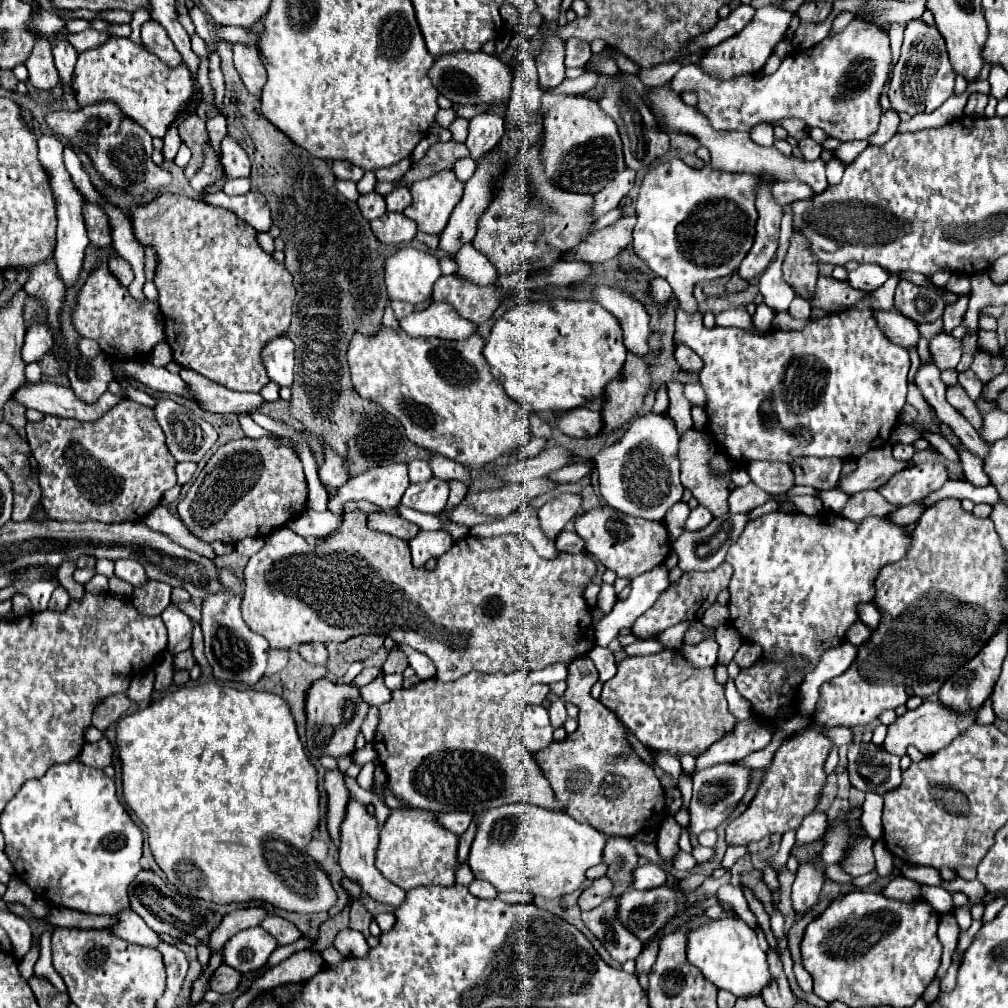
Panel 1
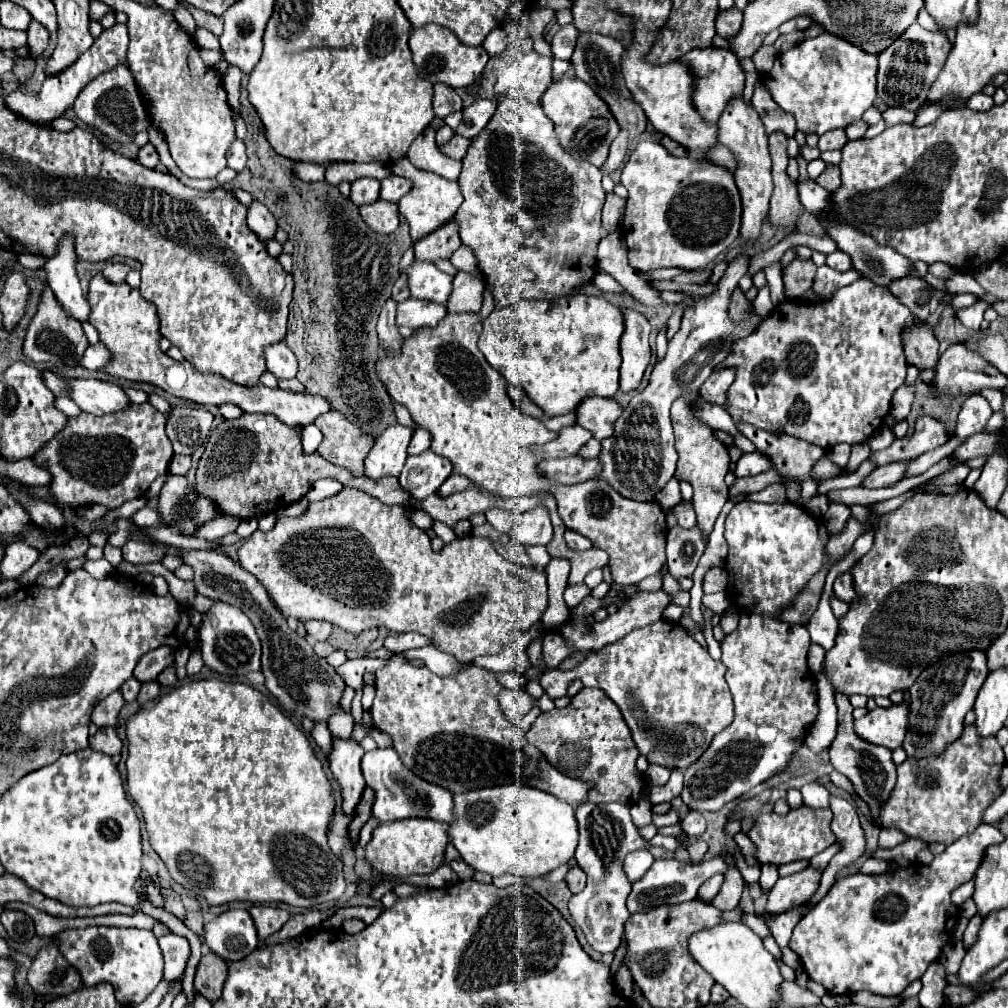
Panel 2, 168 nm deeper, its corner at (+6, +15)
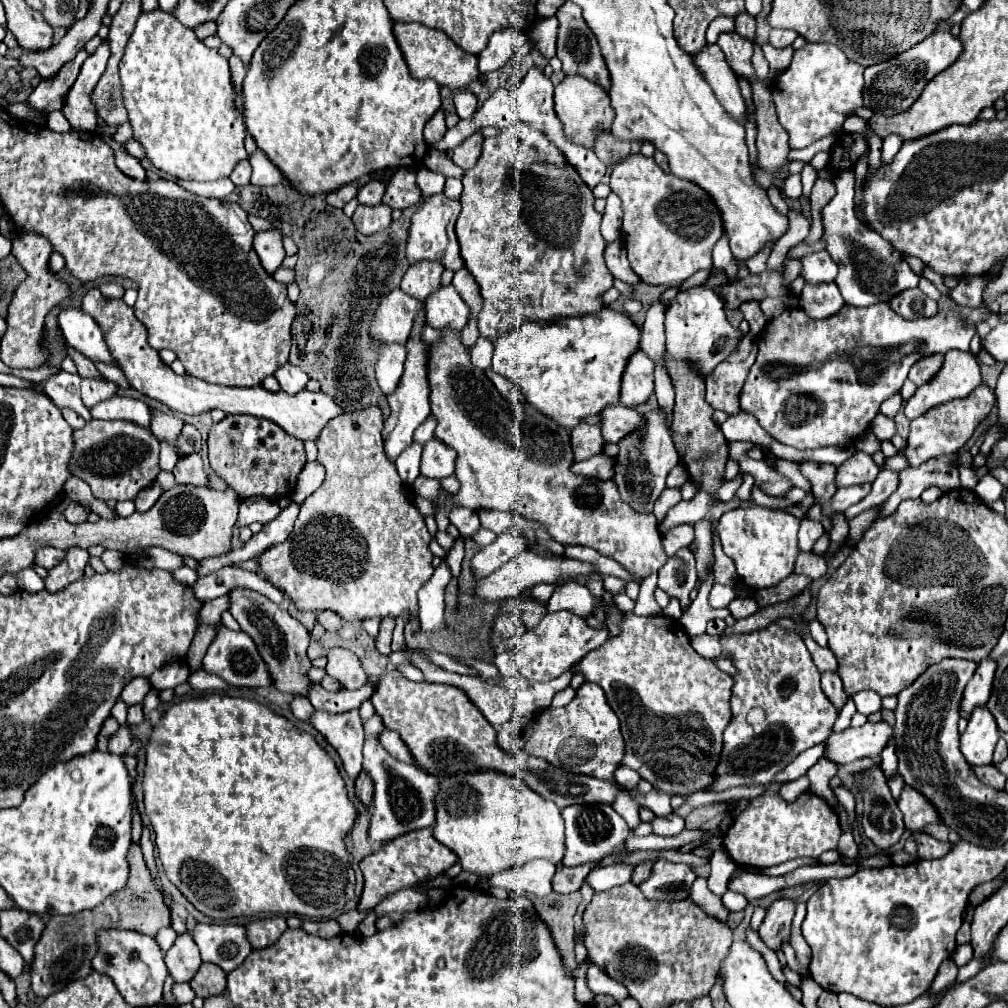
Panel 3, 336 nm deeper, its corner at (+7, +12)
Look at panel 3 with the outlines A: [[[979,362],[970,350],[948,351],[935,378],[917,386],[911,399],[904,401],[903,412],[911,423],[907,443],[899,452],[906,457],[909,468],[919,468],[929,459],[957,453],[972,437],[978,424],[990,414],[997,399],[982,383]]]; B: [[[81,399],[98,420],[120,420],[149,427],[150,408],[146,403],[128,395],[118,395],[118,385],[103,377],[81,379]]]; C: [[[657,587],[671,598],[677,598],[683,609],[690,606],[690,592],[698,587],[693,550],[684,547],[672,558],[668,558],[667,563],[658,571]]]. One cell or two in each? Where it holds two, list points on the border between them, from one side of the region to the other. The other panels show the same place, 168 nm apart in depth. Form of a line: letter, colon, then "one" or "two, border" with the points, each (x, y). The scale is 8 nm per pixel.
A: two, border (982, 384), (979, 384), (966, 396), (933, 406), (911, 420)
B: two, border (116, 394), (114, 393), (110, 397), (100, 400), (89, 408)
C: one

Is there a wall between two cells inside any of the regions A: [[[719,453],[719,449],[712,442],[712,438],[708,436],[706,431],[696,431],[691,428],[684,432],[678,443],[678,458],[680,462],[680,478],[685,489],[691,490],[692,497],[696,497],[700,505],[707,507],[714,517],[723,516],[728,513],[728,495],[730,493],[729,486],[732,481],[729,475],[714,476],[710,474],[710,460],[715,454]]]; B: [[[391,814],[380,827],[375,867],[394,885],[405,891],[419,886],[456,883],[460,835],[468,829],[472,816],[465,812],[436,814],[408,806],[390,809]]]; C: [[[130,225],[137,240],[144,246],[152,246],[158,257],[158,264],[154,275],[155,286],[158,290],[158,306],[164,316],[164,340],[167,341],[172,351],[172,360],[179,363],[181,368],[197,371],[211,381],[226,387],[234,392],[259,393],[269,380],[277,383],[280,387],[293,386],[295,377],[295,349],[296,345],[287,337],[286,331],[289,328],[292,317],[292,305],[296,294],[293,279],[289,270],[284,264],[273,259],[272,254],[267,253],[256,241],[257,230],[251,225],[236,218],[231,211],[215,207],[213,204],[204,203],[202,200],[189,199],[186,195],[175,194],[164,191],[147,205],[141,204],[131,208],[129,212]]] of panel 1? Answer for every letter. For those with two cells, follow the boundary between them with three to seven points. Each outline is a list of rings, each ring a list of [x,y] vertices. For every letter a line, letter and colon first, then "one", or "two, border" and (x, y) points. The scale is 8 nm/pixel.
A: one
B: two, border (438, 814), (437, 819), (447, 829), (459, 836)
C: two, border (285, 334), (278, 334), (271, 338), (260, 349), (260, 362), (270, 379)

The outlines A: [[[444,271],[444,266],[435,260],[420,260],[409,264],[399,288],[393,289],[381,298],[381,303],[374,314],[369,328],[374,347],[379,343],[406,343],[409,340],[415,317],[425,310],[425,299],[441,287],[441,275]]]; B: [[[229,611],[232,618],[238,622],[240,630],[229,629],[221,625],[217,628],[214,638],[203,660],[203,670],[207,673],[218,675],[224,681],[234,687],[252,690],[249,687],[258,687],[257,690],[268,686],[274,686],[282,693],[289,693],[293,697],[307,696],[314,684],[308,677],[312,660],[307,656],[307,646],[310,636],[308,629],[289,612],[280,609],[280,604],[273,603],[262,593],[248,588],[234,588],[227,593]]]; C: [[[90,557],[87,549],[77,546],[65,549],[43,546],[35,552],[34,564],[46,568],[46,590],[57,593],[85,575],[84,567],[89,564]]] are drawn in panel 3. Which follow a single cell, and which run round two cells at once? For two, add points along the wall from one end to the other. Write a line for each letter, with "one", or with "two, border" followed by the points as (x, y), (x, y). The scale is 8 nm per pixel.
A: two, border (399, 288), (412, 296), (424, 302)
B: two, border (240, 630), (243, 630), (255, 645), (259, 656), (266, 665), (273, 684)
C: two, border (64, 549), (63, 558), (59, 563), (47, 570)

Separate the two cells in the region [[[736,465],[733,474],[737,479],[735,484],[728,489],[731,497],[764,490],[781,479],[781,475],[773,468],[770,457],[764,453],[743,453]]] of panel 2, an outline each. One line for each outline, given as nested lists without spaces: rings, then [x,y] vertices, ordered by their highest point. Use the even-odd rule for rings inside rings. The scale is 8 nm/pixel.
[[[743,453],[736,463],[737,467],[733,474],[737,479],[748,479],[748,477],[755,476],[757,473],[764,472],[765,469],[772,469],[772,461],[770,457],[764,453]]]
[[[765,469],[764,472],[757,473],[755,476],[748,477],[748,479],[736,479],[735,484],[728,491],[731,497],[742,493],[749,495],[764,490],[774,482],[779,482],[780,479],[781,475],[777,473],[776,469]]]

